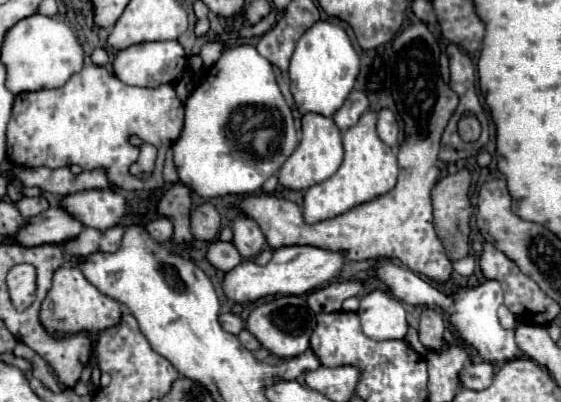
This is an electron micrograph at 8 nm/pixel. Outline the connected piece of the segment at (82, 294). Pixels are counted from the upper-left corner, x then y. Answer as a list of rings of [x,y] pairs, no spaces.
[[[62,265],[54,271],[52,287],[42,301],[40,309],[40,321],[48,329],[48,333],[56,337],[66,337],[68,333],[80,333],[88,331],[92,339],[96,339],[100,329],[112,327],[116,321],[120,321],[120,303],[110,299],[108,295],[100,293],[76,267]]]

